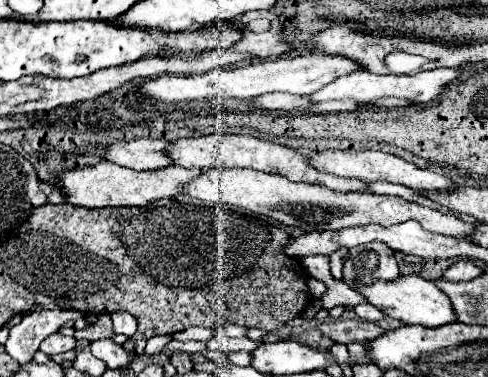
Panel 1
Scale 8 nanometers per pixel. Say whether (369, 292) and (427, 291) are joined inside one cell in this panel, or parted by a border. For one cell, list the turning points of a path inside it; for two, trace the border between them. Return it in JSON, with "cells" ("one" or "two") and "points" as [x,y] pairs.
{"cells":"one","points":[[398,290]]}

